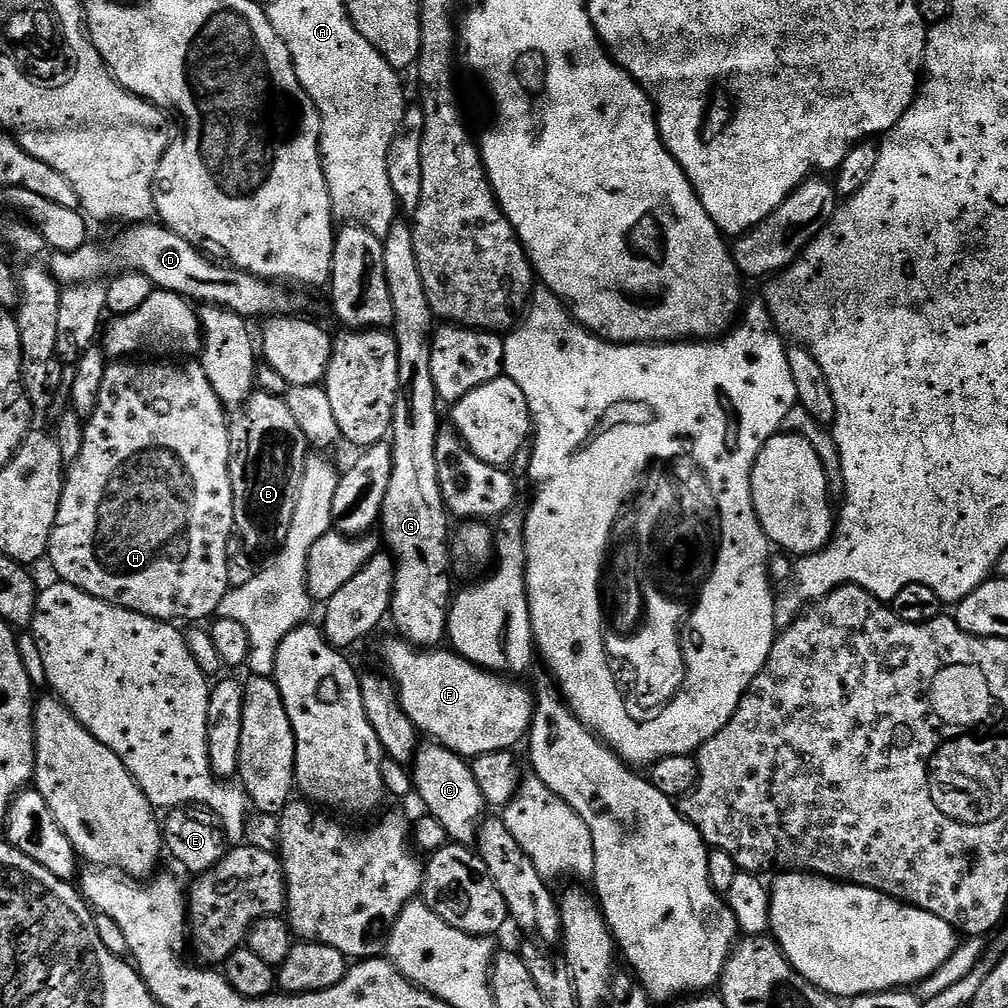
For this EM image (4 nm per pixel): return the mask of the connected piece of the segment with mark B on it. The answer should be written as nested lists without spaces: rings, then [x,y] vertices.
[[[253,391],[237,416],[240,417],[237,420],[235,417],[230,424],[230,486],[234,494],[235,531],[250,551],[272,554],[283,544],[290,521],[294,519],[310,445],[284,397]]]

